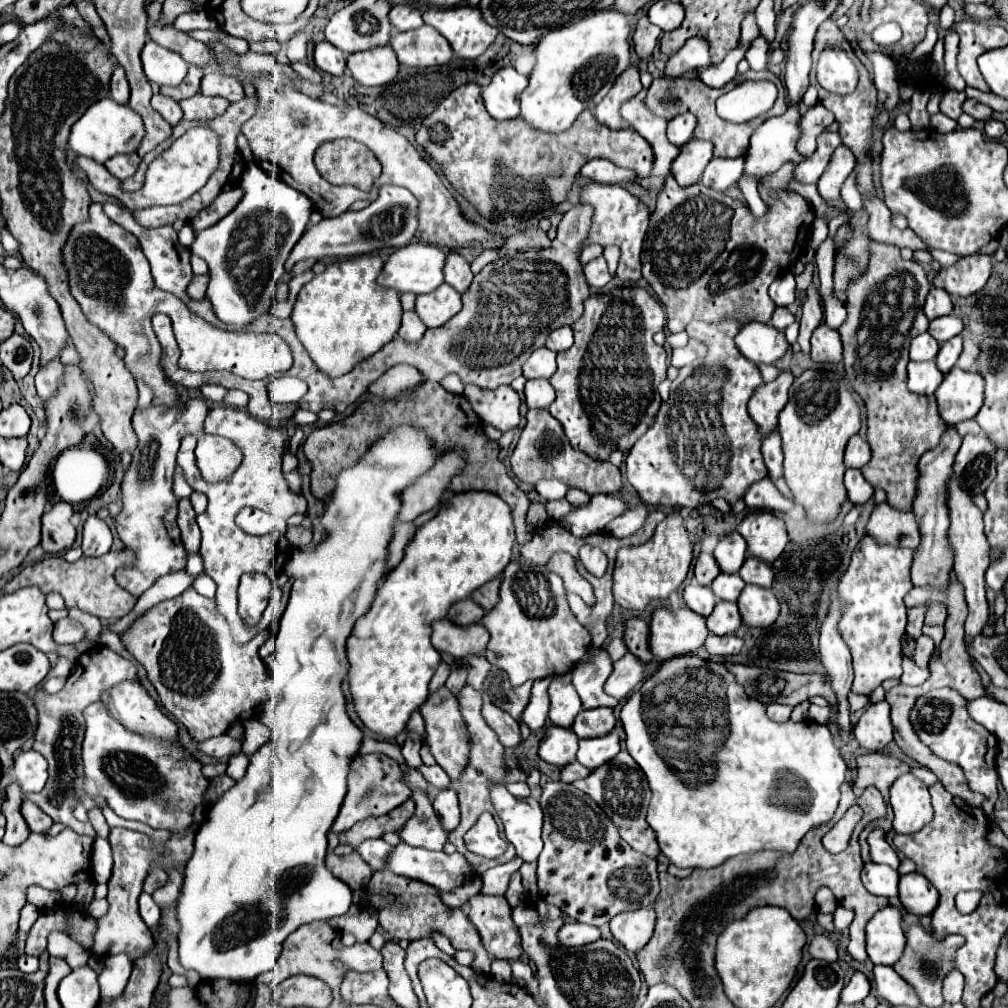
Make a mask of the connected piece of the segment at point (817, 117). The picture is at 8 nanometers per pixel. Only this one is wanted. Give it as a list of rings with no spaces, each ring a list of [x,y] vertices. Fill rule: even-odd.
[[[815,104],[813,108],[809,108],[801,118],[801,140],[797,142],[799,154],[809,156],[817,146],[817,136],[827,126],[831,126],[833,120],[835,120],[833,112],[829,112],[823,104]]]

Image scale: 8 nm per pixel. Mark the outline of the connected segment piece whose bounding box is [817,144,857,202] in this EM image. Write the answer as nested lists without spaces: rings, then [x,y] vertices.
[[[843,144],[833,152],[829,166],[825,168],[825,172],[821,174],[821,178],[817,182],[819,194],[827,202],[839,200],[839,190],[841,190],[845,178],[851,174],[855,162],[857,162],[857,158],[853,158],[853,152],[849,148],[845,148]]]

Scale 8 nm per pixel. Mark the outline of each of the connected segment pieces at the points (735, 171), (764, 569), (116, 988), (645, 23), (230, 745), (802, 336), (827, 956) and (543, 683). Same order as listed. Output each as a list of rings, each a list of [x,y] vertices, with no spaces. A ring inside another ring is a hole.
[[[713,158],[701,176],[701,184],[711,190],[723,192],[741,178],[743,164],[743,158]]]
[[[747,556],[747,560],[743,562],[741,570],[739,570],[739,576],[747,582],[747,584],[755,584],[755,586],[761,586],[761,588],[771,588],[771,582],[773,582],[773,568],[771,564],[759,560],[759,558],[753,558],[753,556]]]
[[[125,954],[109,956],[103,962],[103,970],[99,974],[99,988],[101,988],[101,998],[99,1006],[111,1004],[115,998],[119,998],[127,986],[129,974],[131,974],[131,960]]]
[[[647,16],[639,18],[637,20],[637,26],[635,26],[635,34],[633,34],[633,42],[635,42],[635,50],[639,54],[641,60],[645,60],[647,56],[653,54],[653,48],[657,46],[657,40],[661,36],[661,28],[653,26]]]
[[[223,734],[223,736],[215,736],[211,740],[199,742],[197,750],[201,754],[213,756],[213,758],[229,758],[229,756],[241,752],[241,744],[243,744],[243,740],[235,740],[229,734]]]
[[[809,286],[807,290],[807,300],[803,304],[803,316],[801,316],[801,330],[797,336],[797,342],[801,346],[803,354],[809,354],[809,338],[813,330],[821,324],[823,320],[823,310],[821,310],[821,296],[815,286]]]
[[[819,936],[819,938],[815,938],[811,942],[809,952],[811,952],[813,958],[823,958],[827,962],[835,962],[837,960],[837,950],[835,950],[833,940],[827,940],[827,938],[823,940],[823,936]]]
[[[541,678],[533,684],[531,690],[531,700],[525,706],[525,712],[521,714],[521,722],[529,726],[529,730],[535,734],[537,730],[543,728],[545,720],[547,720],[547,712],[549,712],[549,704],[547,704],[547,688],[549,688],[551,678]]]

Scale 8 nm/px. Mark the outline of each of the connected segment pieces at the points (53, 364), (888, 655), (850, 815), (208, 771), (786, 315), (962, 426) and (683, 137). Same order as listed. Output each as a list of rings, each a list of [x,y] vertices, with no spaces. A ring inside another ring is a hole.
[[[51,360],[49,364],[39,366],[39,372],[35,376],[35,386],[43,400],[51,398],[57,392],[61,376],[63,376],[63,364],[59,360]]]
[[[865,536],[852,553],[845,574],[839,580],[837,594],[847,602],[837,624],[841,638],[853,652],[853,692],[869,694],[889,678],[901,678],[901,636],[905,634],[905,594],[913,588],[909,568],[913,550],[879,546]]]
[[[851,806],[845,816],[823,836],[823,846],[837,854],[837,852],[843,852],[847,846],[849,846],[849,840],[851,840],[851,834],[853,834],[853,828],[857,826],[857,822],[863,818],[863,812],[859,806]]]
[[[219,762],[219,764],[207,764],[207,766],[203,766],[203,776],[207,778],[207,780],[211,780],[211,778],[215,778],[215,776],[221,776],[221,774],[225,774],[225,768],[227,768],[227,764],[225,762]]]
[[[775,308],[775,312],[773,312],[773,318],[771,318],[771,326],[775,326],[777,330],[785,330],[791,322],[795,320],[795,316],[787,310],[787,308]]]
[[[974,419],[960,422],[955,425],[958,434],[963,438],[968,433],[977,434],[980,432],[980,427]]]
[[[679,114],[667,124],[667,138],[675,146],[683,146],[685,142],[689,142],[689,138],[693,138],[693,130],[695,130],[695,116]]]

